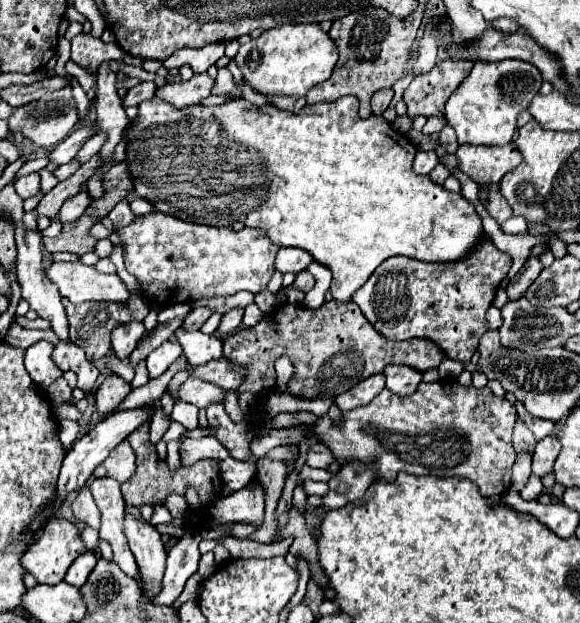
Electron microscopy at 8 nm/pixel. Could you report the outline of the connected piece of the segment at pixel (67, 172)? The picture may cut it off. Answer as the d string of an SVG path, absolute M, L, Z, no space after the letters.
M73 161L73 163L67 163L67 165L57 167L57 169L53 171L53 175L57 177L57 181L65 181L65 179L69 179L69 177L77 171L77 167L79 167L79 161Z

